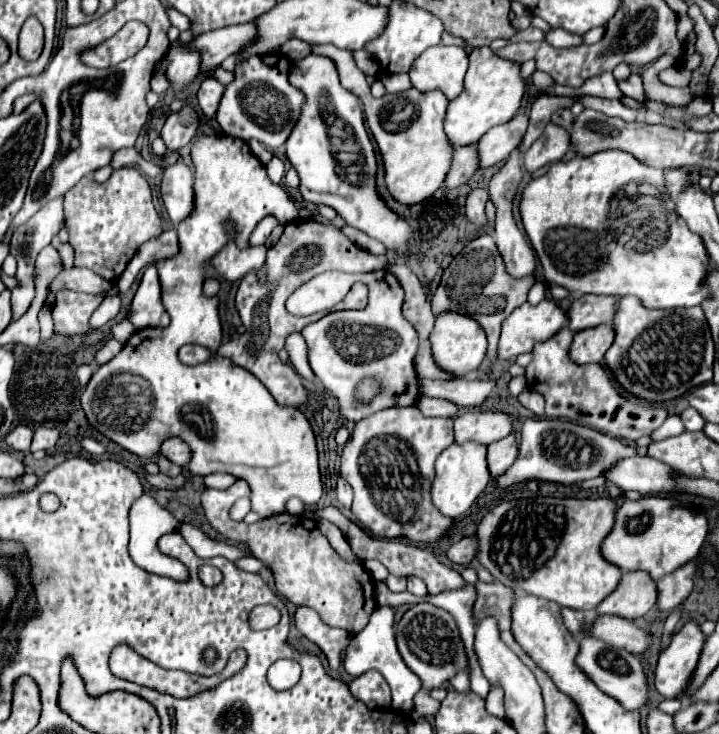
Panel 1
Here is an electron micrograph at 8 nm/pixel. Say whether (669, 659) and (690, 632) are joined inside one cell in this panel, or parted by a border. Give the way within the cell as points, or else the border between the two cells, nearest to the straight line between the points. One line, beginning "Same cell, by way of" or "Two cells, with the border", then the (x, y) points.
Same cell, by way of (677, 644)

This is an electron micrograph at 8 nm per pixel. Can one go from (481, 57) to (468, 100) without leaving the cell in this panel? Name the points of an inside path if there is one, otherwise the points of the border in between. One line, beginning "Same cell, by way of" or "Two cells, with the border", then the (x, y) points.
Same cell, by way of (472, 73), (470, 100)

